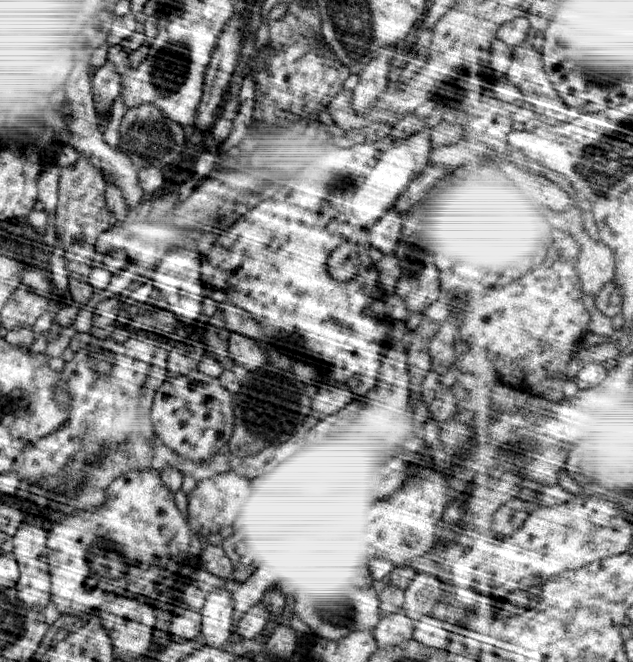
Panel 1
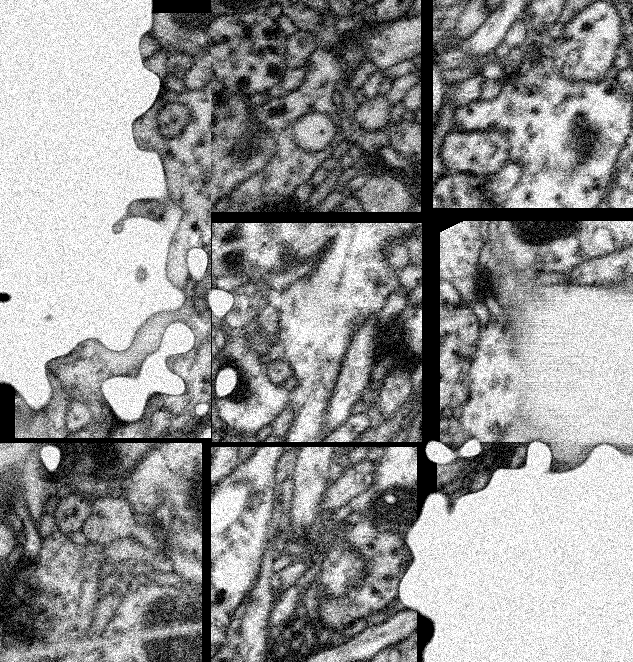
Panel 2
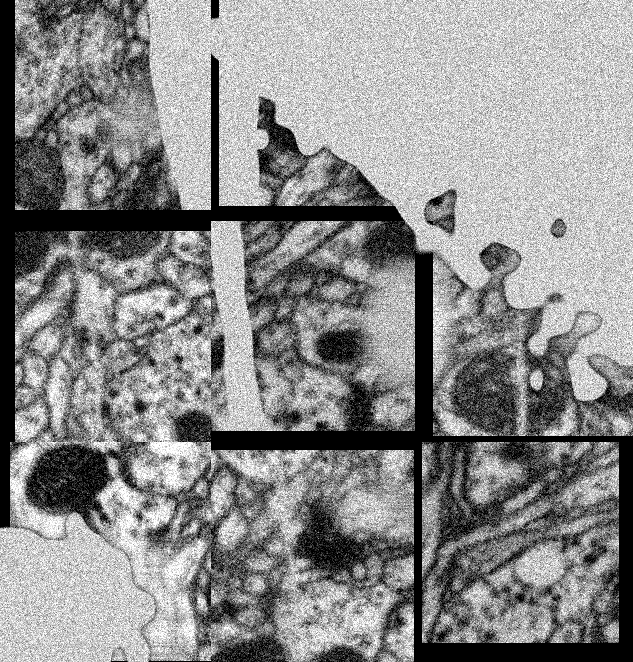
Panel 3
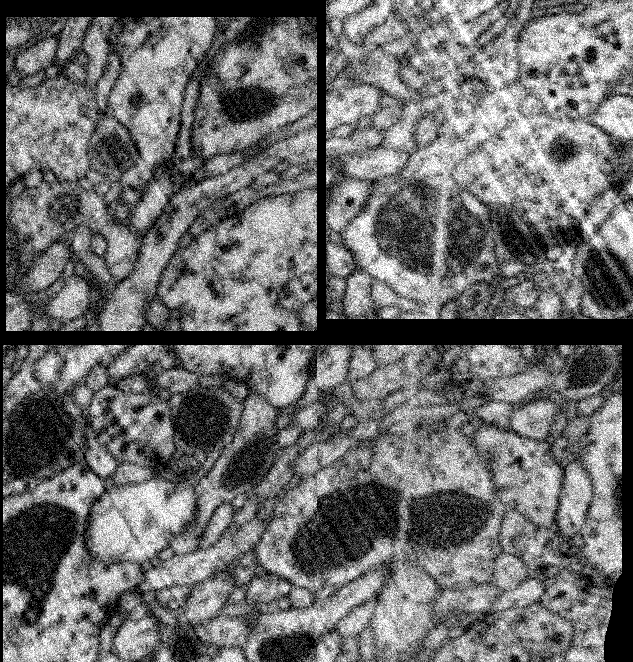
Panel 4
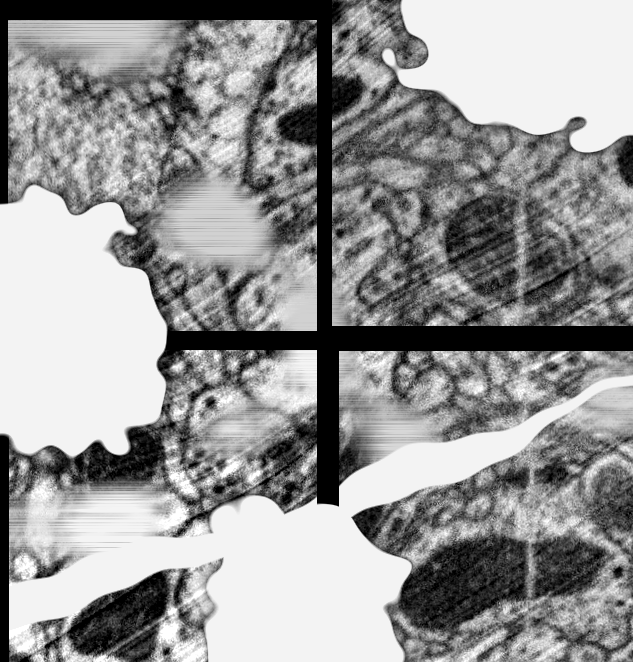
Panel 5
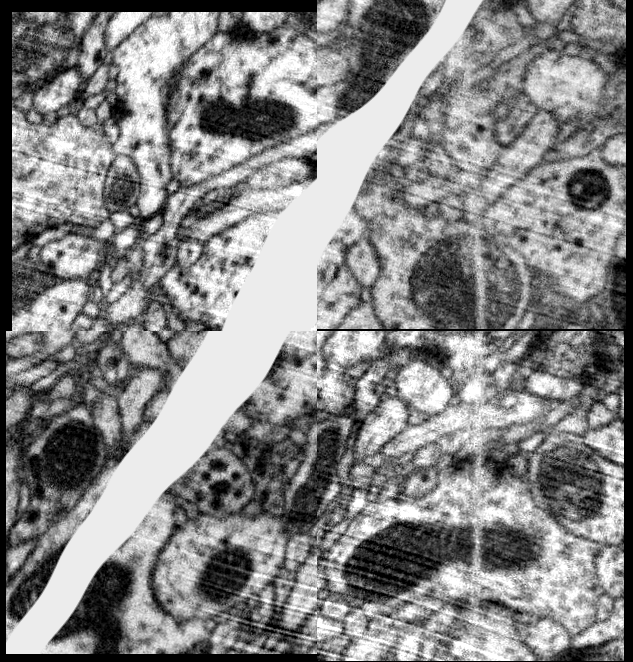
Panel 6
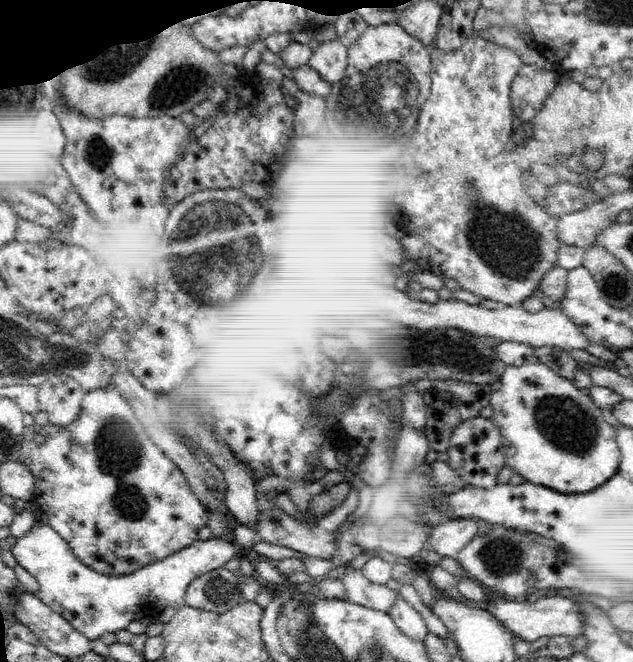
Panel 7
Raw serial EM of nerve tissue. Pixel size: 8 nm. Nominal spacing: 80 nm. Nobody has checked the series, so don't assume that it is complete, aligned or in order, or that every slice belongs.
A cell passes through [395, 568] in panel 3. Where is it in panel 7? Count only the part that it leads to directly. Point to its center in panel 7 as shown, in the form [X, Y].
[330, 57]

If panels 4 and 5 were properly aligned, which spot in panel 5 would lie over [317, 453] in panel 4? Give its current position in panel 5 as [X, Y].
[442, 507]

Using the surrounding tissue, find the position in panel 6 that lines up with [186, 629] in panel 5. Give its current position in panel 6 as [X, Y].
[166, 614]

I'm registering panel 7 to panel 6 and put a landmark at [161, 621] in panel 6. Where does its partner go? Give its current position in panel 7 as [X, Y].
[626, 470]

